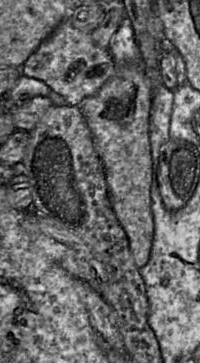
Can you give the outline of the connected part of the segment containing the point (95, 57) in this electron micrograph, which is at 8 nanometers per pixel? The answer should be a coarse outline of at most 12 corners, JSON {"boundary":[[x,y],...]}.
{"boundary":[[66,18],[21,71],[78,107],[116,66]]}

